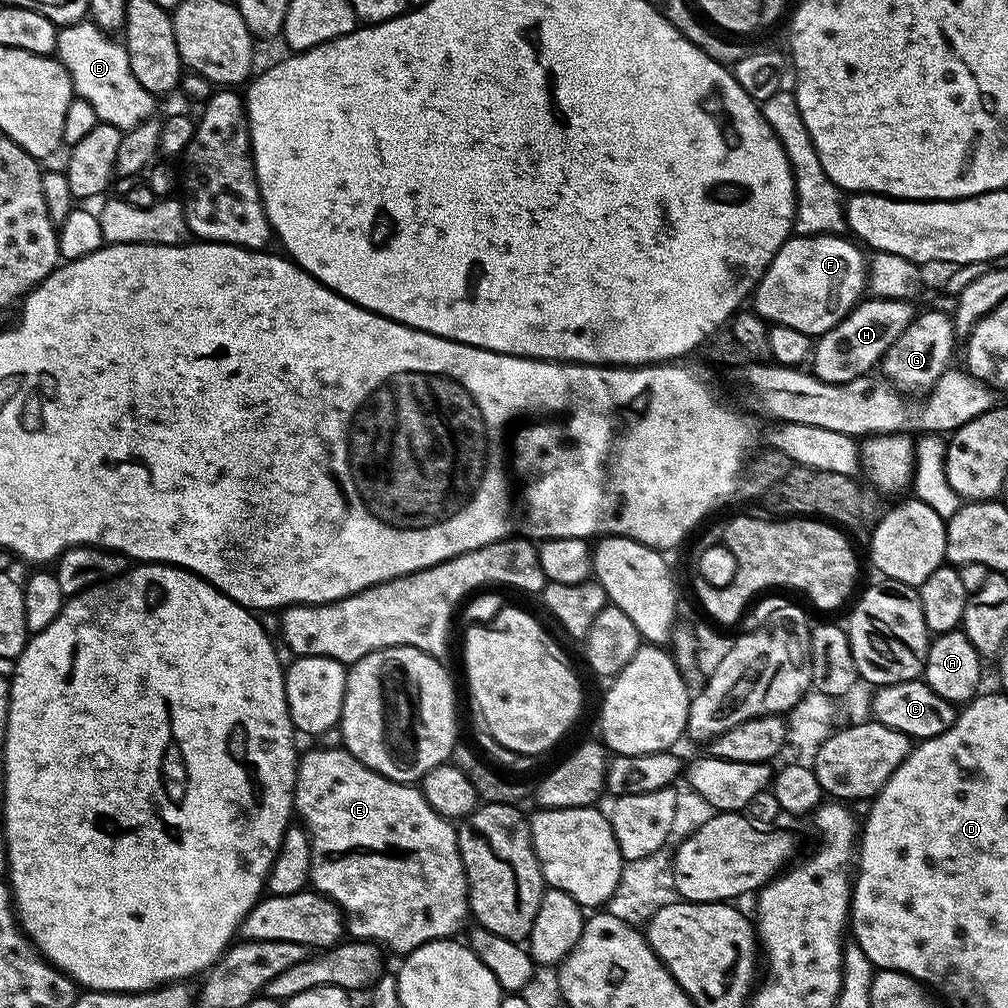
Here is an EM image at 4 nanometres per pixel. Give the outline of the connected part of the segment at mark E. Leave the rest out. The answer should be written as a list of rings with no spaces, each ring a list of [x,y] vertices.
[[[343,746],[334,748],[313,747],[313,752],[308,752],[299,757],[296,765],[296,795],[294,797],[294,812],[302,819],[303,827],[308,830],[308,837],[312,843],[312,878],[311,887],[320,895],[328,897],[340,907],[344,913],[346,932],[351,939],[369,941],[381,949],[389,948],[392,952],[407,954],[413,952],[418,946],[422,946],[431,940],[442,940],[457,935],[456,931],[464,924],[464,919],[469,919],[468,911],[468,879],[464,873],[464,863],[458,850],[456,841],[457,825],[448,817],[438,814],[424,797],[419,787],[411,784],[399,784],[386,779],[382,774],[370,770],[358,758],[354,758],[348,749]]]

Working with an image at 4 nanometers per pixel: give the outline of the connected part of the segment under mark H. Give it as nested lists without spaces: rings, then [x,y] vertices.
[[[890,298],[861,299],[860,303],[830,329],[826,335],[815,341],[810,357],[810,371],[822,382],[841,384],[859,376],[867,376],[884,359],[886,350],[898,342],[902,330],[918,315],[918,308],[911,299],[891,300]]]

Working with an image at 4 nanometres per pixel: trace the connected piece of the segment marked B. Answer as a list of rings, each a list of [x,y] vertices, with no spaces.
[[[91,19],[63,25],[56,36],[55,55],[71,76],[73,93],[94,106],[99,123],[127,130],[138,126],[143,120],[153,119],[157,97],[146,90],[138,78],[134,78],[123,43],[92,23]]]

